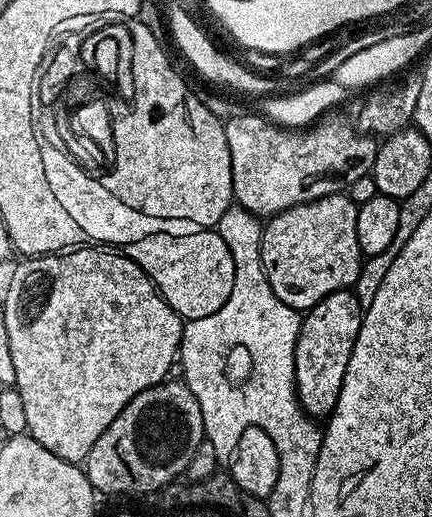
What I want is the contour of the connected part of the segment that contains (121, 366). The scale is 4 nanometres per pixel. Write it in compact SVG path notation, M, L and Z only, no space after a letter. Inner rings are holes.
M77 246L59 254L34 256L19 261L21 264L12 272L8 280L8 289L4 292L4 308L2 315L6 318L6 334L10 338L10 358L14 358L14 374L16 383L14 388L20 392L23 409L26 412L27 435L33 436L39 444L46 446L50 454L58 454L66 462L79 465L88 459L90 450L98 438L122 414L122 410L142 390L155 384L163 384L168 372L178 360L180 351L180 336L184 332L184 324L168 301L160 295L155 284L141 268L119 250L109 250L104 246Z

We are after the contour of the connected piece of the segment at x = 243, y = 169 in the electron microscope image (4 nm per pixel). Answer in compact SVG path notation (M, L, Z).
M259 114L225 119L235 203L251 216L271 218L299 204L344 192L356 179L369 175L377 141L334 115L299 130L280 127Z

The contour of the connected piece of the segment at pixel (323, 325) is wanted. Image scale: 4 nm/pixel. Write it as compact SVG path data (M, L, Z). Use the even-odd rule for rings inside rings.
M352 290L326 294L326 298L319 300L313 308L307 309L300 322L300 333L294 350L296 399L306 416L327 418L332 415L363 321L364 309L360 306L359 296Z

